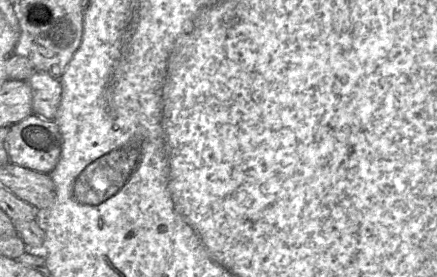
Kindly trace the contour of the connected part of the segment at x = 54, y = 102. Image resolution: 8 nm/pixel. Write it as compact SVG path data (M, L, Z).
M35 72L27 82L32 90L33 114L55 121L62 94L60 80L46 72Z

